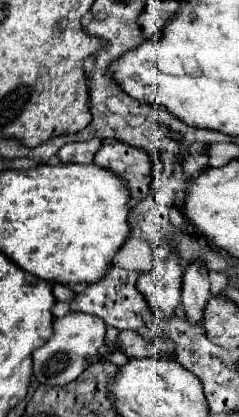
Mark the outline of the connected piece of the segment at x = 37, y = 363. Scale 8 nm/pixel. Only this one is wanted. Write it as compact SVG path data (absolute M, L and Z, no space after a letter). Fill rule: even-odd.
M71 312L63 318L53 320L53 336L33 352L33 376L39 384L45 386L65 386L97 360L97 350L105 340L105 324L101 318L93 318L89 314Z

